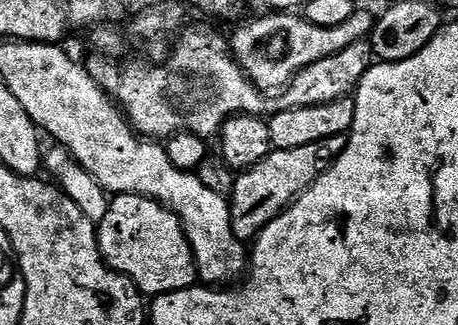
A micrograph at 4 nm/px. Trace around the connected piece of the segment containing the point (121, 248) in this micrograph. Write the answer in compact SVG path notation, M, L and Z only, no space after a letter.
M115 195L111 198L108 213L96 224L98 229L98 248L112 270L121 275L130 276L131 281L138 286L139 291L146 297L167 295L173 291L183 291L195 286L198 279L198 267L194 264L194 254L182 222L170 208L162 203L149 199L147 195Z

